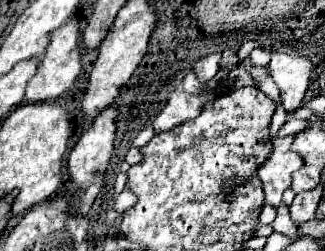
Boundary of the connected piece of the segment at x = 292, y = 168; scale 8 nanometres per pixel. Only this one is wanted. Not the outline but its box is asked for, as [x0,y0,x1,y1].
[258,135,304,206]

